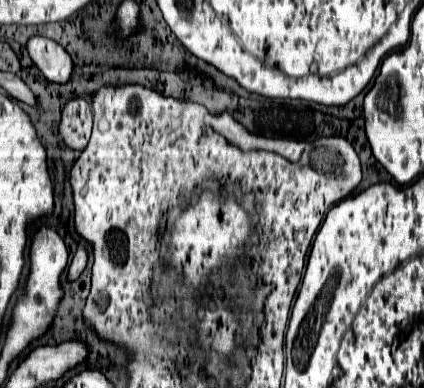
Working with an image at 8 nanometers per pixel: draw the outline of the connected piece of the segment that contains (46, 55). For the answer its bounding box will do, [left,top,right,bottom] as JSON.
[26,36,72,82]

